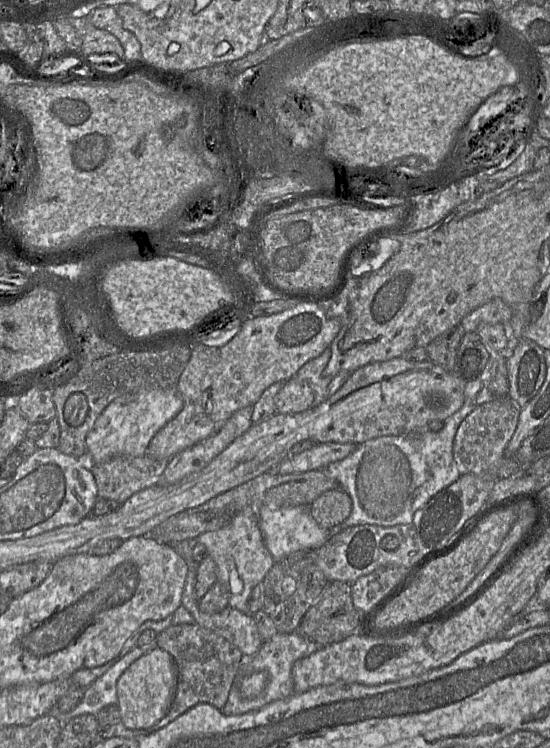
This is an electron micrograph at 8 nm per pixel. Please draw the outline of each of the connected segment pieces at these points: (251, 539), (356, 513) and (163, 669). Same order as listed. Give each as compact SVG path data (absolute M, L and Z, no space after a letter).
M244 508L225 526L204 532L197 541L206 547L208 555L216 563L217 581L226 588L229 594L229 607L250 614L248 599L251 591L257 584L263 582L275 563L265 545L259 526L257 509Z
M485 367L484 371L479 375L479 377L477 377L474 380L466 382L466 385L464 387L464 403L462 407L444 421L444 426L440 431L432 432L428 429L428 426L427 426L426 430L412 431L400 436L382 436L382 437L370 439L363 442L362 444L356 444L357 448L354 450L353 453L351 453L346 458L340 461L333 462L329 464L328 466L326 466L324 469L321 469L325 472L327 476L334 479L340 485L340 488L343 489L350 496L352 500L351 514L341 524L342 529L349 528L352 526L357 526L357 525L377 525L377 526L390 527L390 526L395 526L399 524L412 524L413 515L419 508L421 508L430 498L432 498L439 491L441 491L442 489L444 489L445 487L449 486L450 484L454 483L456 480L459 479L461 474L459 473L453 458L454 438L458 430L458 427L460 426L462 421L475 408L477 408L478 406L482 404L488 403L495 398L489 389L490 380L491 380L491 368L488 369Z
M156 648L134 661L117 683L120 720L132 730L149 729L168 713L177 687L177 668L172 656Z

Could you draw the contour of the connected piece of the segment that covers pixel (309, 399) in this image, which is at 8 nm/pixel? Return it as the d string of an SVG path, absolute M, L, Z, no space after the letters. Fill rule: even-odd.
M296 377L284 382L275 398L276 411L280 414L296 414L313 407L314 392L308 382Z

